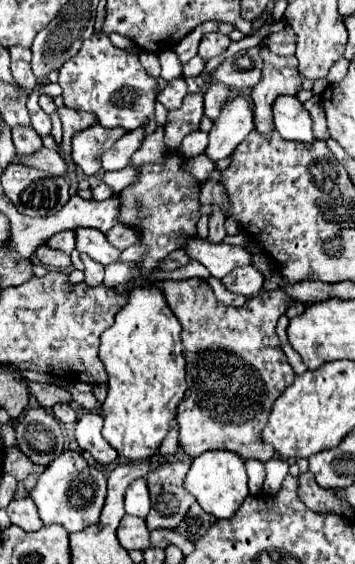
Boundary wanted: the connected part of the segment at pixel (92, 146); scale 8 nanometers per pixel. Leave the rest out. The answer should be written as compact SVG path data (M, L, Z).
M94 124L72 138L72 160L82 168L86 176L92 176L100 170L100 156L122 136L120 128L106 130L100 124Z

